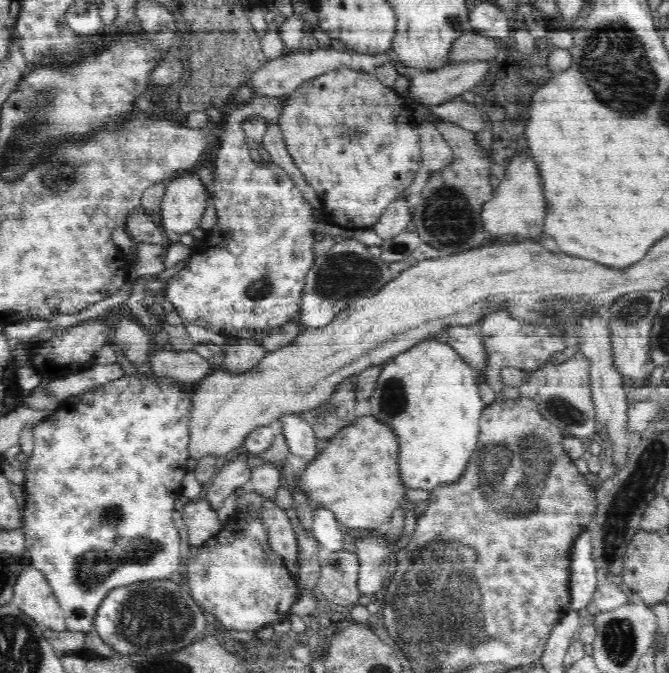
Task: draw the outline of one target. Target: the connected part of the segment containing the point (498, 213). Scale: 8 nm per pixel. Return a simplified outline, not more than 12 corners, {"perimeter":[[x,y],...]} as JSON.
{"perimeter":[[529,150],[481,210],[490,242],[544,237],[546,199]]}

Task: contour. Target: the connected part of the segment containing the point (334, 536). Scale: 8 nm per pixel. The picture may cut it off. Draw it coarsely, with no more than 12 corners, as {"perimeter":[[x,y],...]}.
{"perimeter":[[317,508],[313,532],[319,546],[344,549],[342,528],[334,513]]}

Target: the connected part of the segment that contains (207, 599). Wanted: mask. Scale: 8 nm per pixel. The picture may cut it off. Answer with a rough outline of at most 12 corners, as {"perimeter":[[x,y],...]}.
{"perimeter":[[257,512],[191,557],[196,604],[227,631],[289,618],[300,588]]}

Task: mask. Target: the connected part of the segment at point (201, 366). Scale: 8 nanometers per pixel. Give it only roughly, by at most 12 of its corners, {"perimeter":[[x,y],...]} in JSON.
{"perimeter":[[160,350],[150,356],[156,377],[198,383],[210,364],[198,352]]}

